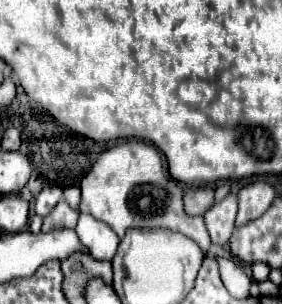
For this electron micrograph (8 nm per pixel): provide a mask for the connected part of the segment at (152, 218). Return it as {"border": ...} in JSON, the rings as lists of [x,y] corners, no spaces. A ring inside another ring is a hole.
{"border":[[[126,141],[106,149],[92,165],[88,175],[80,183],[82,203],[80,211],[108,223],[122,239],[126,229],[172,229],[194,239],[202,251],[208,251],[210,237],[204,225],[204,217],[190,217],[184,211],[184,185],[168,175],[162,157],[154,145],[144,141]]]}

